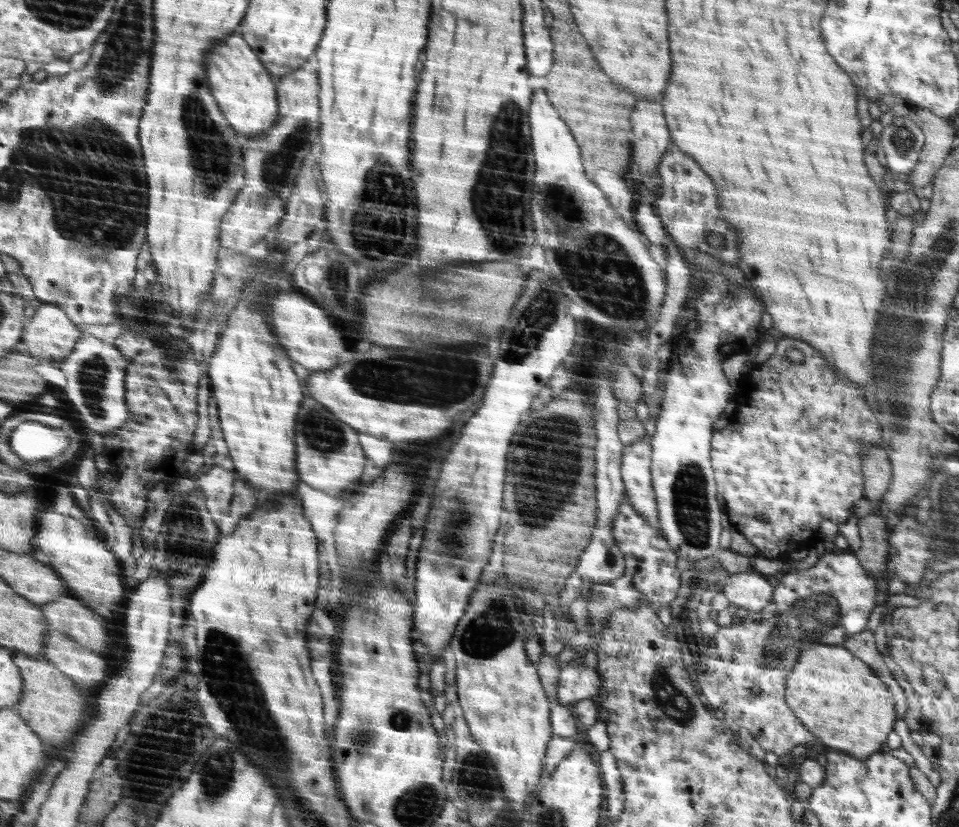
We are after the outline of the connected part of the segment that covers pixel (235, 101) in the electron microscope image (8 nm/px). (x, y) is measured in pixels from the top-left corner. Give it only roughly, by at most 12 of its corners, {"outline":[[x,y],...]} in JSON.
{"outline":[[238,32],[206,60],[213,96],[248,139],[278,120],[277,86]]}

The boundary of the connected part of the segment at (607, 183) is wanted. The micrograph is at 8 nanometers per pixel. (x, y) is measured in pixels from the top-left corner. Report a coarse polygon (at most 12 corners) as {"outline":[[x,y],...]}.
{"outline":[[614,172],[591,177],[621,214],[634,225],[632,194]]}

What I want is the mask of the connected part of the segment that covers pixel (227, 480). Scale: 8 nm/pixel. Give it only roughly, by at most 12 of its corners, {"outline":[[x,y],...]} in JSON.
{"outline":[[212,463],[202,478],[208,506],[222,530],[236,528],[232,518],[236,470]]}

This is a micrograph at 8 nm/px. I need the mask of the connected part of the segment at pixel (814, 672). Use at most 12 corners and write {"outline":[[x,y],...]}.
{"outline":[[814,645],[786,700],[859,759],[896,722],[886,684],[841,645]]}

